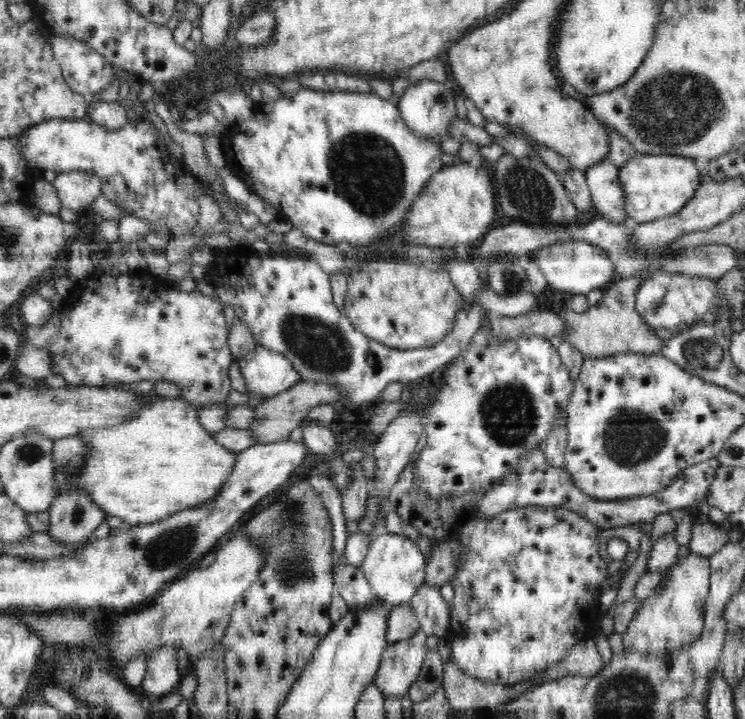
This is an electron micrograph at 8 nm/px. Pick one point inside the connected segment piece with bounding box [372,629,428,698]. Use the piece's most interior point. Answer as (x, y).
(401, 662)

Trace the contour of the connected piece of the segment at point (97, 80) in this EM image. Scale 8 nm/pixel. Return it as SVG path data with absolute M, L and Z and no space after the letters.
M54 34L51 40L54 59L59 62L61 73L72 92L86 98L97 97L110 82L114 82L116 73L108 62L97 50L84 42L80 42L66 34Z

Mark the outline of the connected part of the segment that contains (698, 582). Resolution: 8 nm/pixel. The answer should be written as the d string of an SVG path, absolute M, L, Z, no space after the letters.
M683 552L680 562L672 566L668 576L641 601L628 628L621 634L624 648L640 653L665 656L668 652L690 646L703 631L704 600L710 584L711 567L705 556Z

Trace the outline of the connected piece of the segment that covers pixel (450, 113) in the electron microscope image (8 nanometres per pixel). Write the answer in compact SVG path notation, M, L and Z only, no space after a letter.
M420 80L420 82L409 86L400 100L396 100L400 109L400 117L416 135L420 135L424 139L428 137L436 143L441 143L440 136L444 134L450 136L448 126L456 117L454 93L451 86L430 80Z

